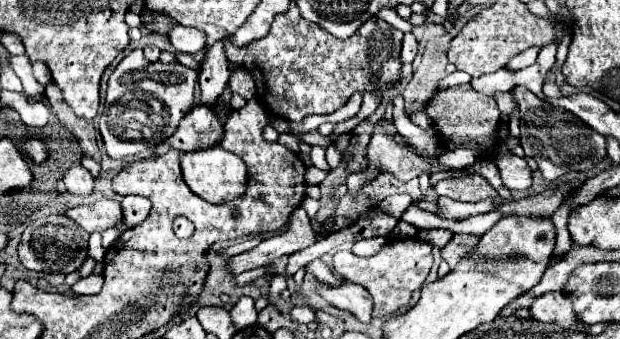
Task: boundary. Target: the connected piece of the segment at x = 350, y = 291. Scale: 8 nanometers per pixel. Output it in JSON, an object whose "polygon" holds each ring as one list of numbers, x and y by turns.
{"polygon":[[343,283,341,287,321,285,319,293,331,305,353,313,361,323,371,323,373,299,371,299,371,295,369,295,369,291,365,287,361,287,361,285,349,285,349,283]]}

